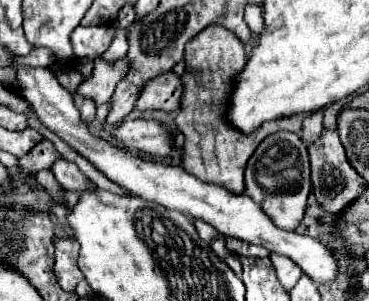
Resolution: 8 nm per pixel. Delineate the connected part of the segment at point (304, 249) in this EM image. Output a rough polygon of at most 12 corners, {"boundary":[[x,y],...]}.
{"boundary":[[18,67],[38,119],[108,179],[226,237],[286,255],[316,283],[336,259],[250,197],[90,135],[48,67]]}

